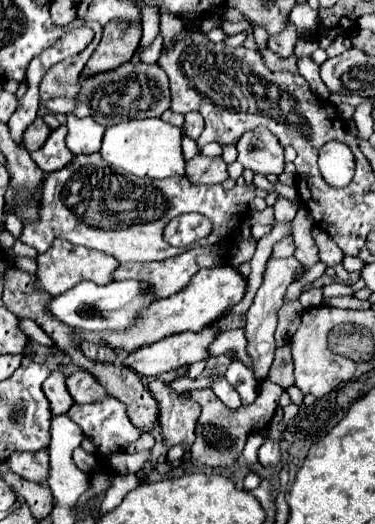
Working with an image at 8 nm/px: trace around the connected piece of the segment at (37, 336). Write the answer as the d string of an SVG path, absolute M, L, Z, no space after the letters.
M19 320L21 322L21 330L33 340L33 342L37 342L37 344L41 344L41 346L47 346L47 348L55 348L53 346L53 340L33 322L33 320Z

